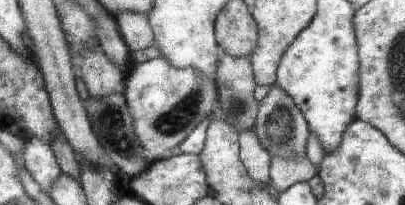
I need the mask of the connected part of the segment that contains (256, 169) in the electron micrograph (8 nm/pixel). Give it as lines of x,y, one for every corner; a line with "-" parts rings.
254,128
242,130
239,141
242,145
242,163
246,165
250,178
267,187
272,161
270,152
261,144

